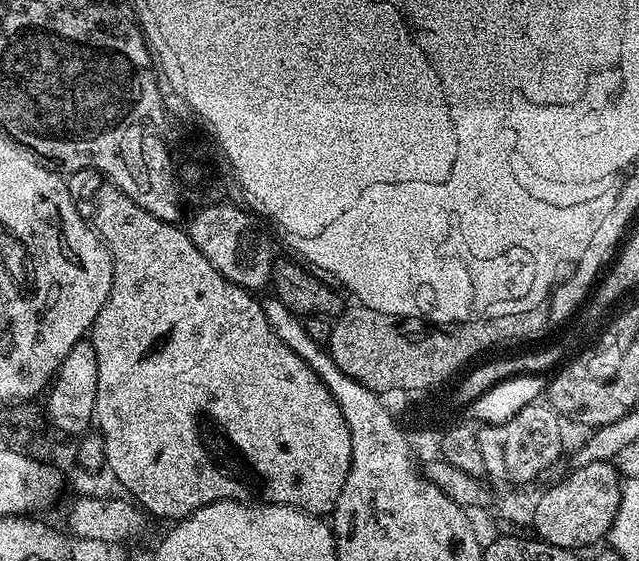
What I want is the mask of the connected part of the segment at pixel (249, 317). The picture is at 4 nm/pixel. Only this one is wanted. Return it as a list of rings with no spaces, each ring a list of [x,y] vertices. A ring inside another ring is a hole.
[[[79,170],[79,171],[78,171],[78,172],[74,172],[74,173],[73,173],[73,174],[69,174],[69,175],[67,175],[67,178],[66,178],[66,181],[67,181],[67,184],[68,184],[68,188],[69,188],[69,192],[70,192],[70,199],[71,199],[71,200],[73,200],[73,202],[74,202],[74,207],[76,207],[76,209],[77,209],[77,210],[78,210],[78,212],[79,212],[79,213],[80,213],[80,214],[81,214],[81,216],[82,216],[82,220],[84,220],[84,221],[86,221],[86,222],[88,222],[88,225],[90,225],[90,226],[91,226],[91,227],[92,227],[92,229],[93,229],[93,230],[95,230],[95,232],[96,232],[96,235],[97,235],[97,237],[99,237],[99,238],[100,238],[100,239],[101,239],[101,241],[103,241],[103,242],[104,242],[104,243],[105,243],[105,245],[107,245],[107,246],[108,246],[108,250],[109,250],[109,252],[110,252],[110,253],[111,253],[111,254],[112,254],[112,287],[111,287],[111,288],[110,288],[110,296],[109,296],[109,297],[108,297],[108,299],[107,299],[107,300],[106,300],[106,304],[105,304],[105,305],[104,305],[104,307],[103,307],[103,308],[102,308],[102,312],[98,312],[98,316],[97,316],[97,317],[96,317],[96,319],[95,319],[95,320],[94,320],[94,324],[93,324],[93,325],[92,325],[92,329],[91,329],[91,331],[90,331],[90,341],[91,341],[91,344],[92,344],[92,347],[93,347],[93,348],[94,348],[94,352],[95,352],[95,353],[96,353],[96,355],[97,355],[97,356],[98,356],[98,396],[97,396],[97,397],[96,397],[96,412],[95,412],[95,415],[94,415],[94,422],[95,422],[95,425],[96,425],[96,426],[97,426],[97,427],[98,427],[98,426],[99,426],[99,425],[100,425],[100,429],[98,429],[98,434],[99,434],[99,436],[101,436],[101,437],[102,437],[102,438],[103,438],[103,440],[104,440],[104,461],[105,461],[105,463],[106,463],[106,466],[107,466],[107,469],[109,469],[109,468],[110,468],[110,469],[112,469],[112,474],[113,474],[113,476],[114,476],[114,477],[116,477],[116,478],[117,478],[117,480],[118,480],[118,481],[120,481],[120,482],[121,482],[121,484],[122,484],[122,485],[124,485],[124,486],[125,486],[125,488],[126,488],[126,489],[128,489],[128,490],[129,490],[129,492],[128,492],[128,491],[127,491],[127,493],[128,493],[128,494],[129,494],[129,495],[131,495],[131,497],[132,497],[132,498],[133,498],[133,499],[135,499],[135,501],[136,501],[136,502],[137,502],[137,503],[139,503],[139,505],[140,505],[140,506],[141,506],[141,507],[143,507],[143,509],[144,509],[144,510],[145,510],[145,511],[147,511],[147,513],[148,513],[148,514],[149,514],[149,515],[151,515],[151,517],[152,517],[152,514],[153,514],[153,516],[154,516],[154,517],[156,517],[156,518],[172,518],[172,519],[171,519],[171,520],[179,520],[179,519],[181,519],[181,518],[187,518],[187,517],[188,517],[188,515],[190,515],[190,514],[193,514],[193,512],[195,512],[195,511],[196,511],[196,510],[197,510],[197,509],[198,509],[198,508],[202,508],[202,507],[203,507],[203,506],[208,506],[208,505],[210,505],[210,503],[211,503],[211,502],[223,502],[223,501],[225,501],[225,500],[231,500],[231,501],[234,501],[234,502],[250,502],[250,503],[255,503],[255,502],[257,502],[257,503],[260,503],[260,504],[275,504],[275,505],[278,505],[278,506],[294,506],[294,507],[296,507],[296,509],[298,509],[298,510],[304,510],[304,511],[306,511],[306,513],[307,513],[307,514],[314,514],[314,515],[317,515],[317,516],[328,516],[328,515],[331,515],[331,513],[332,513],[332,509],[333,509],[333,508],[334,508],[334,507],[336,507],[336,501],[337,501],[337,500],[338,500],[338,496],[339,496],[339,495],[340,495],[340,493],[341,493],[341,492],[342,492],[342,484],[346,484],[346,476],[347,476],[347,475],[348,475],[348,469],[349,469],[349,468],[350,468],[350,460],[351,460],[351,459],[352,459],[352,445],[351,445],[351,444],[350,444],[350,436],[351,436],[351,435],[352,435],[352,434],[351,434],[351,433],[350,433],[350,432],[349,432],[349,430],[348,430],[348,425],[347,425],[347,424],[346,424],[346,420],[345,420],[345,419],[344,419],[344,417],[343,417],[343,416],[342,416],[342,412],[341,412],[341,411],[340,411],[340,406],[339,406],[339,405],[338,405],[338,404],[337,404],[337,403],[336,403],[336,401],[335,401],[335,400],[334,400],[334,396],[333,396],[333,395],[332,395],[332,393],[330,393],[330,391],[328,391],[328,389],[327,389],[327,388],[326,388],[326,384],[322,384],[322,380],[321,380],[321,379],[320,379],[320,378],[319,378],[319,377],[318,377],[318,376],[317,376],[317,374],[315,374],[315,373],[314,373],[314,372],[313,372],[313,371],[312,371],[312,370],[311,370],[311,369],[310,369],[310,367],[309,367],[309,366],[308,366],[308,365],[307,365],[307,364],[306,364],[306,360],[302,360],[302,356],[298,356],[298,355],[297,355],[297,354],[295,354],[295,353],[294,353],[294,352],[290,352],[290,348],[286,348],[286,344],[282,344],[282,340],[278,340],[278,336],[274,336],[274,328],[273,328],[273,327],[272,327],[272,322],[271,322],[271,321],[270,321],[270,318],[267,318],[267,316],[266,316],[266,315],[264,315],[264,310],[263,310],[263,308],[262,308],[262,307],[260,307],[260,306],[259,306],[259,304],[258,304],[258,303],[256,303],[256,302],[255,302],[255,300],[254,300],[254,299],[252,299],[252,298],[255,298],[255,297],[253,297],[253,295],[252,295],[252,294],[251,294],[251,293],[249,293],[249,291],[246,291],[246,290],[244,290],[244,289],[243,289],[243,288],[241,288],[241,286],[239,286],[239,285],[238,285],[238,284],[234,284],[234,283],[233,283],[233,282],[231,282],[231,281],[230,281],[230,280],[226,280],[226,279],[225,279],[225,278],[224,278],[224,277],[223,277],[223,276],[222,276],[222,272],[218,272],[218,268],[214,268],[214,264],[210,264],[210,260],[206,260],[206,256],[202,256],[202,252],[198,252],[198,248],[197,248],[197,247],[196,247],[196,246],[195,246],[195,244],[194,244],[194,243],[192,243],[192,242],[191,242],[191,241],[190,241],[190,239],[188,239],[188,232],[187,232],[187,229],[184,229],[184,228],[181,228],[181,227],[180,227],[180,226],[179,226],[179,225],[176,225],[176,224],[173,224],[173,223],[171,223],[171,222],[163,222],[163,221],[162,221],[162,220],[158,220],[158,216],[150,216],[150,212],[146,212],[146,208],[138,208],[138,204],[134,204],[134,200],[130,200],[130,196],[126,196],[126,195],[125,195],[125,194],[124,194],[124,193],[123,193],[123,192],[121,192],[121,190],[120,190],[120,189],[118,189],[118,187],[116,187],[116,185],[114,185],[114,183],[112,183],[112,181],[111,181],[111,180],[110,180],[110,179],[109,179],[109,178],[107,178],[107,176],[106,176],[106,175],[105,175],[105,174],[99,174],[99,172],[98,172],[98,171],[96,171],[96,170]]]

